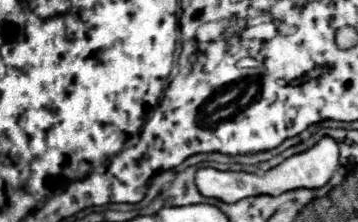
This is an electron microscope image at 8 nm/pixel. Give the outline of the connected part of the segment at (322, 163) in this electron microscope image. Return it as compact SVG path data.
M322 137L312 149L298 153L286 161L282 161L278 167L258 175L258 173L234 173L234 171L218 171L218 169L198 169L196 173L196 187L204 197L214 197L224 203L236 203L244 197L254 195L280 195L292 189L318 189L324 187L332 173L338 167L338 143L332 137Z

